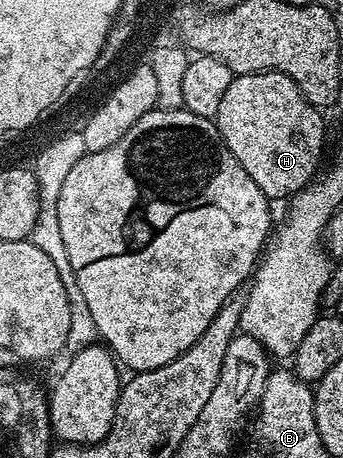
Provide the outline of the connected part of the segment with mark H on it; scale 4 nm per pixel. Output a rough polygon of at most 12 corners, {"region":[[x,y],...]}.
{"region":[[282,70],[231,80],[215,121],[270,200],[314,181],[321,114]]}

